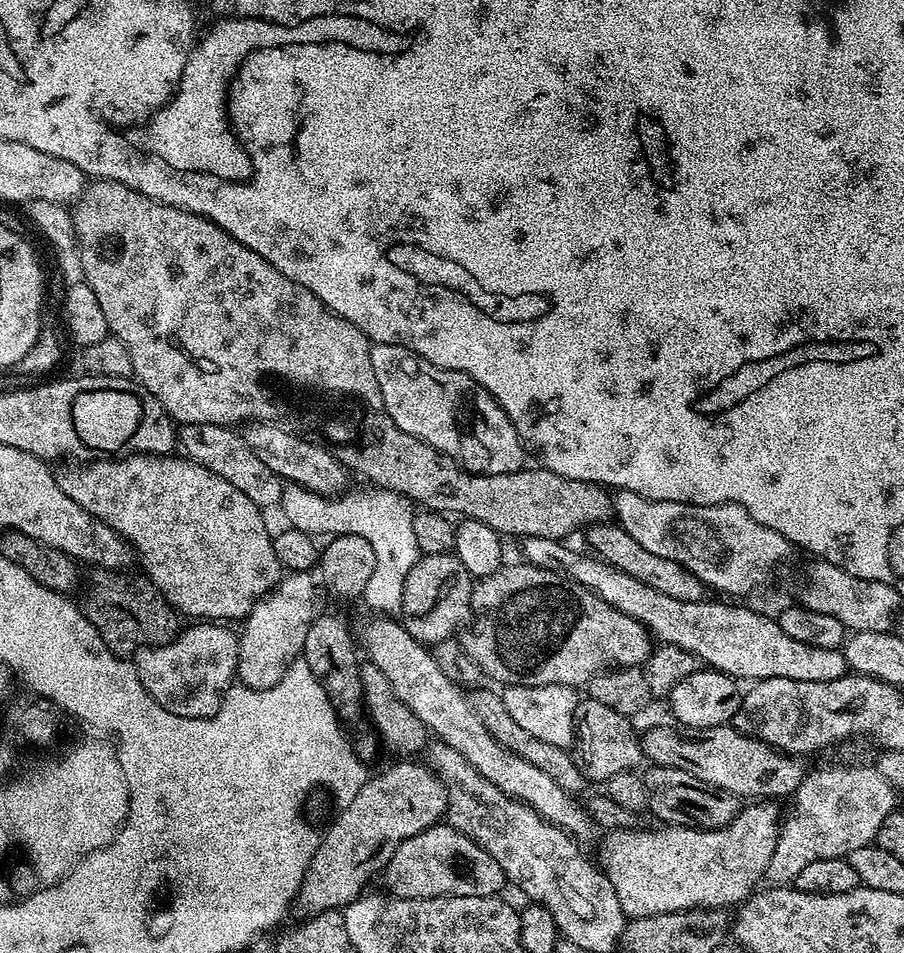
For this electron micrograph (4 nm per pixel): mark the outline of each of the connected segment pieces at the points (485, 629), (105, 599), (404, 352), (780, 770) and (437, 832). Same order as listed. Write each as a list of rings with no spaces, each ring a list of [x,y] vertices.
[[[527,562],[520,564],[503,565],[492,575],[481,576],[472,585],[472,607],[470,609],[470,619],[462,632],[462,647],[466,654],[477,663],[481,671],[502,686],[510,685],[570,685],[575,688],[587,685],[594,677],[603,672],[612,671],[614,668],[633,668],[643,665],[651,655],[654,644],[651,633],[645,628],[644,624],[629,615],[618,611],[616,607],[610,606],[608,602],[602,601],[590,590],[586,590],[581,584],[575,583],[561,573],[542,570],[540,567]]]
[[[96,570],[93,573],[92,585],[88,588],[88,597],[82,603],[82,611],[85,618],[96,627],[108,649],[121,658],[128,658],[145,648],[160,648],[176,639],[182,628],[181,617],[147,576],[124,576],[128,574],[120,570]]]
[[[372,344],[370,366],[374,366],[374,378],[378,378],[382,390],[382,410],[394,418],[398,430],[434,446],[465,472],[500,475],[525,467],[526,448],[506,410],[468,374],[434,366],[434,362],[397,344]]]
[[[668,724],[643,733],[644,755],[649,761],[652,759],[653,765],[677,768],[710,786],[741,798],[788,798],[804,780],[806,768],[800,765],[803,763],[797,757],[789,756],[787,752],[777,752],[769,744],[755,740],[734,727],[686,728]]]
[[[439,822],[422,833],[406,838],[394,850],[390,862],[384,868],[382,881],[389,893],[398,898],[425,900],[443,896],[495,896],[506,884],[504,872],[466,834],[451,824]]]

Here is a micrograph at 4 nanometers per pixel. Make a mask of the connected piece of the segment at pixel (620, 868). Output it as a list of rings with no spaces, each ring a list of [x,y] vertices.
[[[752,802],[741,807],[731,824],[724,828],[682,828],[656,826],[653,832],[641,830],[612,830],[600,848],[602,871],[608,875],[618,894],[625,917],[654,916],[667,912],[687,912],[690,908],[731,909],[753,895],[756,883],[765,879],[770,854],[774,852],[776,836],[780,833],[782,812],[772,802]]]

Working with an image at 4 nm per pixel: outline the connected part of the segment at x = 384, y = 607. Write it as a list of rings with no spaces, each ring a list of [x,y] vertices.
[[[288,484],[283,489],[279,501],[279,507],[284,507],[284,516],[291,527],[302,530],[309,534],[317,534],[316,532],[328,532],[327,534],[358,534],[358,538],[366,538],[366,542],[370,542],[370,546],[374,546],[374,558],[376,565],[374,566],[374,574],[370,578],[370,582],[366,582],[366,601],[373,608],[376,614],[396,614],[400,612],[402,606],[402,594],[406,586],[406,574],[410,574],[410,570],[420,559],[422,553],[418,546],[417,540],[414,538],[414,505],[412,501],[407,500],[398,492],[388,492],[384,488],[375,486],[367,489],[369,492],[352,492],[345,491],[343,494],[328,496],[319,496],[317,492],[306,490],[297,484]]]

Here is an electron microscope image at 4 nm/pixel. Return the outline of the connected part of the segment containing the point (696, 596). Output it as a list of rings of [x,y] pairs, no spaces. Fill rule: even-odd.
[[[615,522],[594,524],[587,529],[586,534],[588,534],[588,544],[593,548],[589,549],[599,559],[622,570],[622,574],[630,574],[630,578],[638,578],[646,582],[646,586],[654,586],[658,594],[666,594],[682,602],[698,602],[705,599],[706,589],[701,580],[694,578],[694,574],[690,574],[676,562],[670,562],[668,558],[658,558],[658,554],[650,554],[650,550],[638,546],[638,542],[634,542],[634,538],[630,538],[630,534],[626,534],[626,530],[619,524]]]

